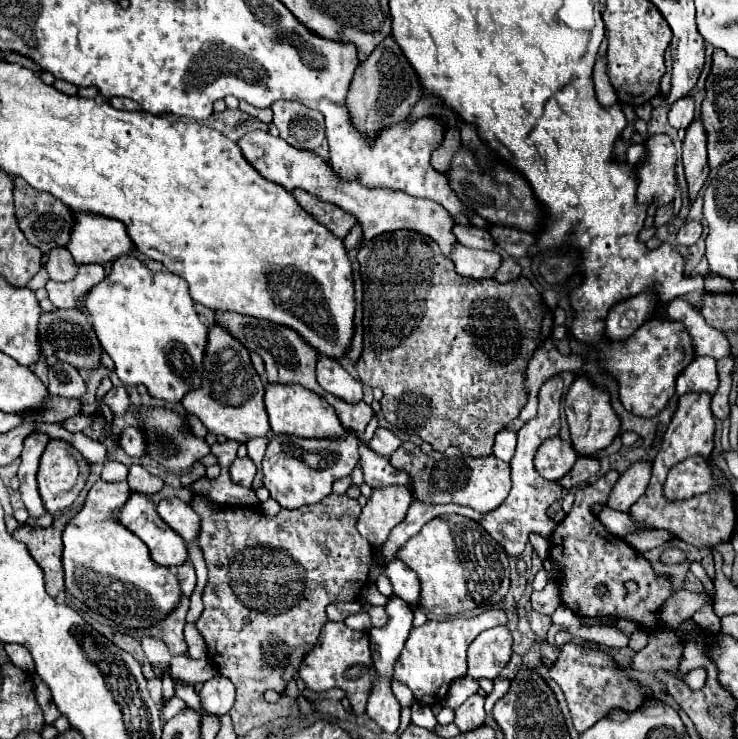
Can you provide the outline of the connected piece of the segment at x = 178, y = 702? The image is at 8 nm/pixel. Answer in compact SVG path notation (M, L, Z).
M172 697L170 701L166 701L164 705L162 705L162 713L164 713L164 719L168 721L168 719L172 719L174 715L178 715L180 711L186 709L188 705L182 701L182 699L178 699L178 697Z

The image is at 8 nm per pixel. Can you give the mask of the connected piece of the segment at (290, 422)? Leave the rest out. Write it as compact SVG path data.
M266 383L266 395L264 395L264 405L266 405L266 413L270 419L270 427L272 433L282 435L300 435L300 437L340 437L346 433L346 429L342 427L338 415L334 413L334 409L324 401L324 397L320 397L318 393L302 387L302 385L294 385L294 383Z

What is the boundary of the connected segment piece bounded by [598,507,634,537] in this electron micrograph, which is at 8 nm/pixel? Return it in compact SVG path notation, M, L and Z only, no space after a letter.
M608 507L602 509L602 513L598 515L598 519L602 521L602 525L612 531L618 537L624 537L628 533L634 533L632 527L628 527L628 513L620 513L620 511L610 511Z

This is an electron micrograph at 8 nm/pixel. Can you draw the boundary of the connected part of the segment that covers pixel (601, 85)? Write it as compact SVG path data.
M602 53L598 59L596 59L596 65L594 65L594 87L596 87L596 97L602 105L614 105L618 101L616 97L616 91L608 79L608 73L606 73L606 53Z

